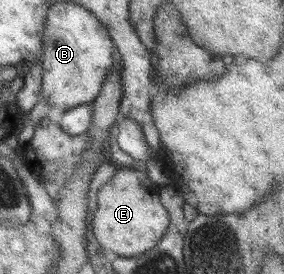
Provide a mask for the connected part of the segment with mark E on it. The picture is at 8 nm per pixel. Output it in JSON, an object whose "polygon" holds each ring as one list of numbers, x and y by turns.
{"polygon":[[122,166,120,170,116,170,112,178,102,184,102,187,97,191,97,208,93,211,94,218,92,218,92,232,98,240,98,244,118,256,139,255,143,252,149,251,164,234,166,227,169,226,169,215,167,210,159,201,159,193,154,188,155,182,152,182,147,173,129,166]]}

